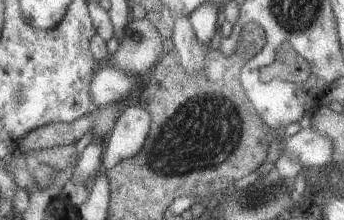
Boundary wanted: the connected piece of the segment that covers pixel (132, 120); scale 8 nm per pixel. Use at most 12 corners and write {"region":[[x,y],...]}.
{"region":[[133,101],[103,139],[101,170],[145,145],[151,119]]}

